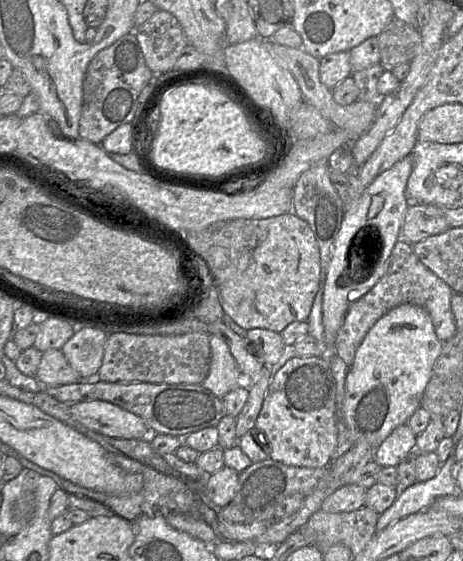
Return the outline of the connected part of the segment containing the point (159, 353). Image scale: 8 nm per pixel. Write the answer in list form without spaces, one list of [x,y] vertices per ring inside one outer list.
[[[114,332],[106,335],[103,359],[96,378],[110,383],[201,384],[210,368],[209,334],[138,335]]]

